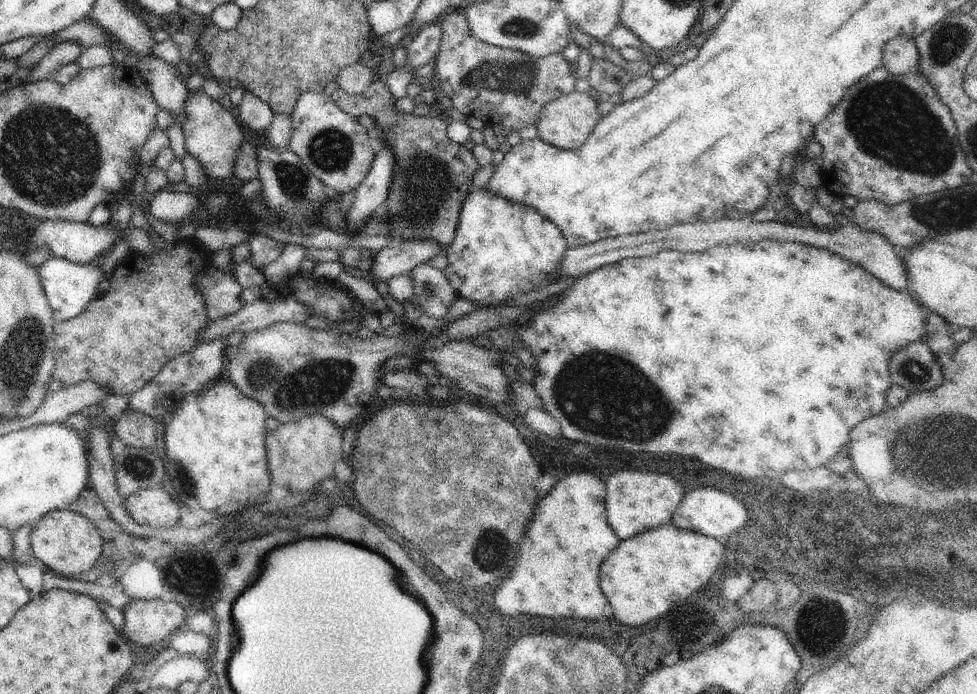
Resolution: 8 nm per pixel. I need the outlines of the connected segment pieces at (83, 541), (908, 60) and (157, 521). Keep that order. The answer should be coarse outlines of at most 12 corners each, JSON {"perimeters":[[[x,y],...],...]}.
{"perimeters":[[[70,509],[47,512],[31,535],[50,571],[76,577],[102,554],[100,528]],[[895,36],[884,45],[880,66],[903,75],[919,66],[914,39]],[[160,487],[125,499],[140,526],[175,527],[180,501]]]}

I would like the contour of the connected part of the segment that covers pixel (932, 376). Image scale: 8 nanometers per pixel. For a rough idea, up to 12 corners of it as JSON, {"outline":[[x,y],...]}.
{"outline":[[922,339],[892,354],[892,384],[916,392],[942,384]]}

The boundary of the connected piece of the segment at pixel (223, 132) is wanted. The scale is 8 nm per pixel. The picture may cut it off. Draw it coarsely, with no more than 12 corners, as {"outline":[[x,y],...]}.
{"outline":[[203,90],[188,91],[188,153],[208,178],[233,174],[248,138],[237,118]]}

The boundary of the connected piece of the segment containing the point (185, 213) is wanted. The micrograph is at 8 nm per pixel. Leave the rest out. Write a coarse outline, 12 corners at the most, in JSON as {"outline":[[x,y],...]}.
{"outline":[[156,192],[144,202],[154,220],[185,221],[200,205],[190,193]]}

